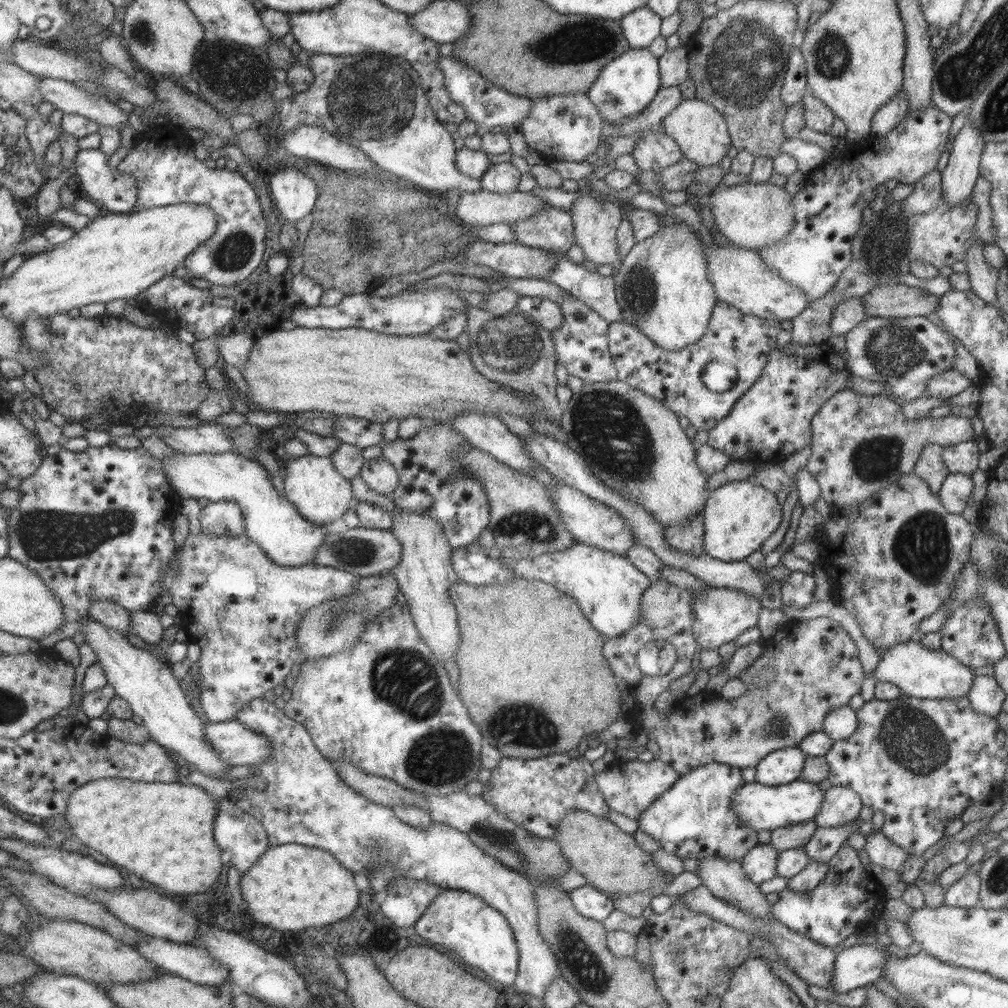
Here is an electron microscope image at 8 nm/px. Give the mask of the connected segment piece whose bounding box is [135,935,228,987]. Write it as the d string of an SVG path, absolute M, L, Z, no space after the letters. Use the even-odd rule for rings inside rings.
M146 935L146 939L140 942L138 946L135 946L135 950L139 951L139 954L142 954L143 958L145 958L147 962L151 962L156 969L179 976L194 984L213 987L223 985L223 983L228 980L227 968L217 962L217 960L214 960L208 953L208 950L203 946L175 944L162 938Z

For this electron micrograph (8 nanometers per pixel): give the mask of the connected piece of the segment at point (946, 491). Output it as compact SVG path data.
M949 473L937 493L943 509L950 514L960 514L969 504L972 486L970 475Z

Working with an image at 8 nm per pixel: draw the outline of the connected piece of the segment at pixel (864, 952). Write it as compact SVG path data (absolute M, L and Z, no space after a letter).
M853 945L836 953L833 962L833 976L829 990L843 994L869 985L883 974L887 962L885 951L877 951L871 945Z

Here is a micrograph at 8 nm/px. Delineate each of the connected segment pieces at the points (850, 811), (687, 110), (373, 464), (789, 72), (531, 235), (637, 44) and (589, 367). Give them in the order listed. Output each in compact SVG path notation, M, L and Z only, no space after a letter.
M829 787L819 803L812 821L817 827L834 827L852 823L857 818L862 802L860 796L845 787Z
M698 98L681 99L660 121L663 133L675 141L683 158L692 160L698 166L711 166L718 164L721 157L727 154L731 139L726 127L723 115L710 104L699 100Z
M383 458L369 459L360 466L359 477L379 495L390 496L398 484L395 467Z
M793 46L788 56L787 69L783 74L783 84L780 89L780 99L785 106L791 106L801 100L807 92L807 77L805 77L805 65L799 48Z
M553 205L509 225L515 242L528 247L565 253L574 244L571 215Z
M645 6L627 14L619 25L630 49L647 49L660 35L660 22L661 18Z
M570 293L561 295L558 305L562 319L559 326L550 331L555 349L555 362L563 366L567 374L585 383L615 380L616 370L607 346L608 322Z

